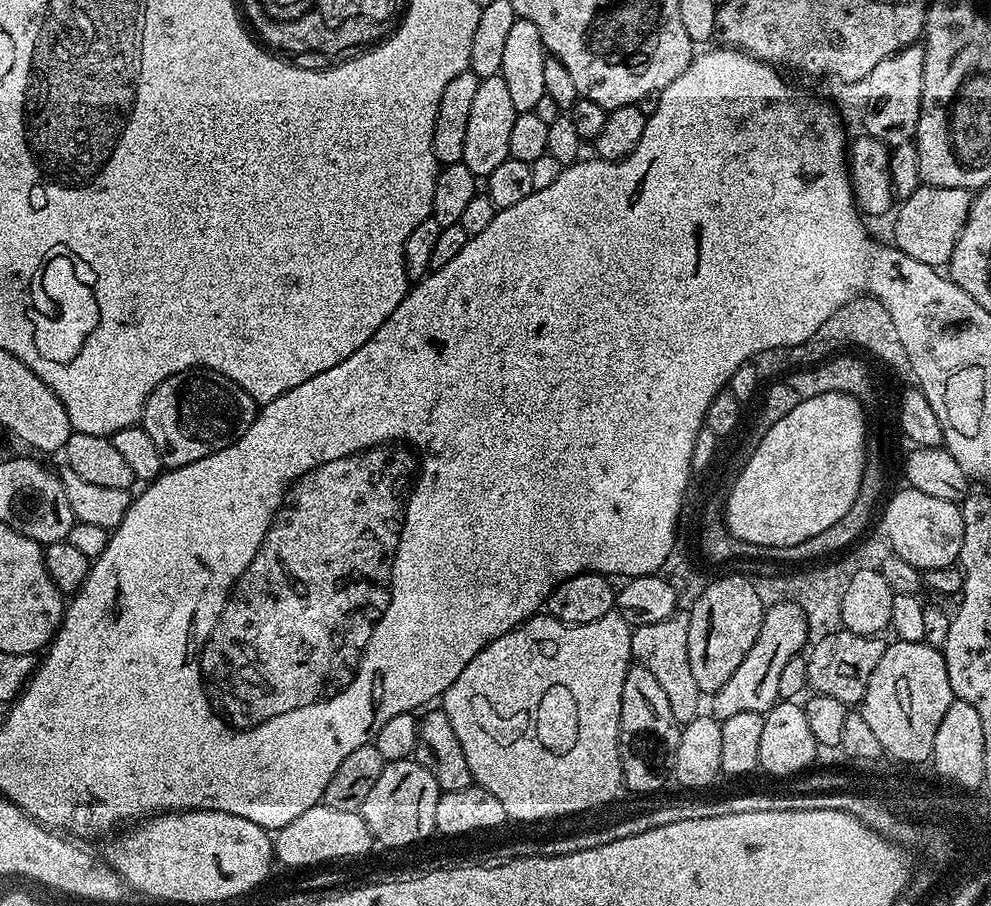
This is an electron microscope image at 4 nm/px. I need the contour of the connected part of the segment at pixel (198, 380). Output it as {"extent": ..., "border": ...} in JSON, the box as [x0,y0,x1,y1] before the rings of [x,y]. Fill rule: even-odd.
{"extent":[142,368,257,469],"border":[[[197,368],[166,378],[148,395],[142,426],[158,446],[165,469],[181,468],[230,446],[251,426],[257,411],[256,400],[242,386],[209,368]]]}

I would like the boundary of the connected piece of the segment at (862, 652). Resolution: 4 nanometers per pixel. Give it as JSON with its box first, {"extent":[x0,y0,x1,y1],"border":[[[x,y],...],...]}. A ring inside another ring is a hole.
{"extent":[808,630,886,706],"border":[[[839,630],[826,637],[817,639],[811,645],[808,657],[808,688],[813,693],[830,698],[838,698],[838,702],[849,706],[859,705],[866,694],[866,686],[870,682],[870,674],[874,674],[874,666],[882,659],[886,647],[880,636],[863,636],[853,632]]]}

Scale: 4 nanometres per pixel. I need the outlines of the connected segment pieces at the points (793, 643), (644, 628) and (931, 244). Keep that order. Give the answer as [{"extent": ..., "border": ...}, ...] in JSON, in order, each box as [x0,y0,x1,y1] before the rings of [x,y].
[{"extent":[711,602,809,721],"border":[[[796,602],[791,604],[776,604],[764,613],[762,630],[758,630],[758,638],[754,646],[750,646],[750,654],[742,658],[738,670],[730,674],[726,686],[711,693],[711,715],[722,721],[732,717],[733,714],[746,714],[747,712],[765,713],[778,700],[778,678],[786,667],[790,658],[801,655],[809,643],[808,619],[803,609]]]},{"extent":[632,611,702,725],"border":[[[677,611],[670,618],[662,618],[662,622],[638,624],[632,629],[632,659],[641,664],[654,679],[662,685],[662,691],[670,701],[670,710],[679,724],[686,725],[694,722],[694,718],[701,715],[700,699],[702,693],[694,674],[690,670],[690,622],[688,612]]]},{"extent":[892,183,973,269],"border":[[[921,183],[897,207],[897,225],[894,226],[892,240],[895,247],[901,248],[910,258],[926,262],[926,266],[943,269],[954,254],[954,246],[962,234],[972,209],[973,193],[966,188],[947,188]]]}]

